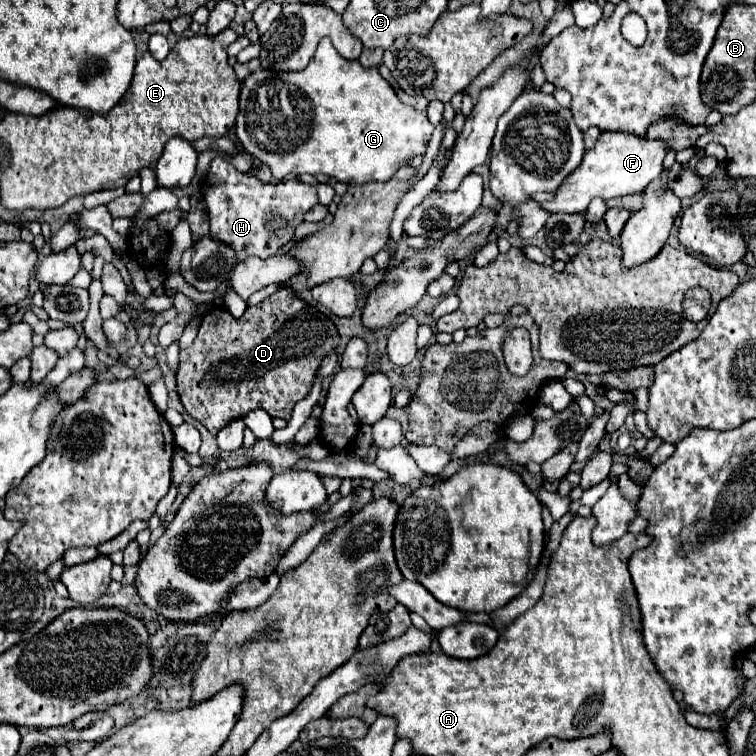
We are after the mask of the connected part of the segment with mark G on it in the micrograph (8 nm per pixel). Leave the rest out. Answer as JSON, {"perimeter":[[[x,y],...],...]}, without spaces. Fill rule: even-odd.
{"perimeter":[[[327,37],[319,43],[315,57],[303,71],[273,73],[257,69],[251,73],[243,83],[239,105],[237,139],[245,151],[273,171],[275,179],[309,173],[335,177],[341,183],[387,181],[399,167],[425,153],[435,129],[427,113],[399,101],[375,67],[365,69],[359,61],[343,59]],[[263,87],[267,101],[275,101],[275,109],[281,111],[279,121],[273,121],[281,127],[271,127],[273,133],[261,129],[261,121],[267,121],[271,113],[259,103],[263,101],[259,97]],[[283,131],[285,135],[281,135]]]}

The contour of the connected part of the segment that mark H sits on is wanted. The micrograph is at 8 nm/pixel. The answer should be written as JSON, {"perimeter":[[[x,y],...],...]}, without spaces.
{"perimeter":[[[217,155],[211,161],[203,185],[203,201],[211,223],[211,239],[229,245],[235,251],[237,261],[243,261],[251,255],[267,259],[275,255],[287,241],[291,241],[295,227],[303,221],[303,215],[317,205],[317,191],[313,185],[297,179],[263,183],[255,177],[255,173],[241,173],[223,155]]]}

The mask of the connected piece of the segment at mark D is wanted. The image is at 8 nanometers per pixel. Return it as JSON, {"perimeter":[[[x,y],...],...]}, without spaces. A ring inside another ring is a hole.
{"perimeter":[[[277,291],[259,305],[247,307],[241,319],[235,319],[225,307],[213,307],[203,315],[195,343],[181,351],[181,365],[177,371],[177,391],[185,411],[205,425],[215,437],[227,423],[261,407],[271,417],[291,419],[297,401],[305,399],[323,357],[337,349],[339,333],[331,319],[323,317],[315,307],[303,303],[293,291]]]}

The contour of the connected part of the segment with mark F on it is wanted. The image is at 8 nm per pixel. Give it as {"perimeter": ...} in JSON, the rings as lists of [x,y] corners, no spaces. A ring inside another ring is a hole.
{"perimeter":[[[601,133],[595,147],[585,151],[581,165],[567,175],[567,179],[563,179],[553,195],[553,201],[541,203],[541,207],[549,213],[583,213],[593,197],[609,201],[613,197],[639,193],[647,187],[647,183],[661,175],[665,155],[667,149],[663,141],[639,139],[627,133]]]}

